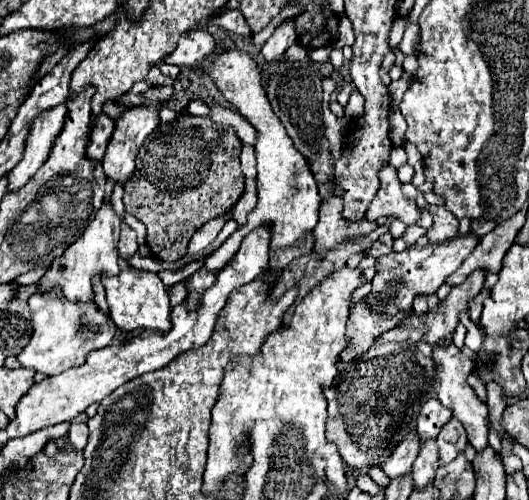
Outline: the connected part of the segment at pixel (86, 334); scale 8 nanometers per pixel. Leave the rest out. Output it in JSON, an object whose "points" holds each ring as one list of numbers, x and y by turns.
{"points":[[58,288,46,294,32,294,28,304,32,310,34,334,30,344,22,350,22,354,18,354,18,362,20,366,32,366,36,372,54,376,66,366,76,366,84,362,84,356,88,352,112,344,116,336,116,326,108,316,102,314,96,304,90,306,84,302,66,302,62,294,58,294]]}

